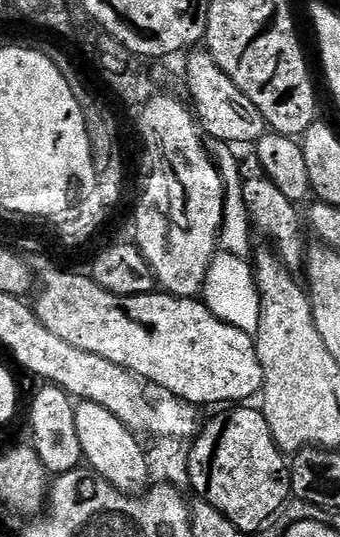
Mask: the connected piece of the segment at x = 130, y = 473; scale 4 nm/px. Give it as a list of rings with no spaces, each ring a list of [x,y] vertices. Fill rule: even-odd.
[[[80,400],[75,405],[77,436],[81,441],[82,460],[100,477],[120,492],[139,495],[148,488],[149,474],[146,467],[144,448],[140,438],[131,432],[121,419],[97,402]]]

